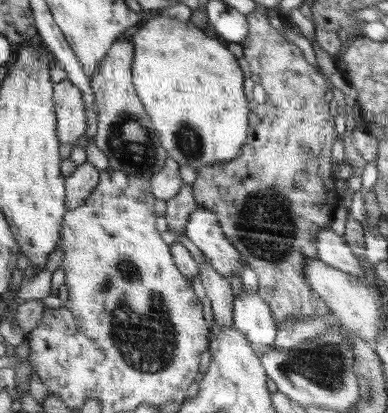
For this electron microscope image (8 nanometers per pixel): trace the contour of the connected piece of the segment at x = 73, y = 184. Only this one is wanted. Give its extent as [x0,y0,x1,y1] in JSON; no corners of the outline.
[66,161,101,208]

